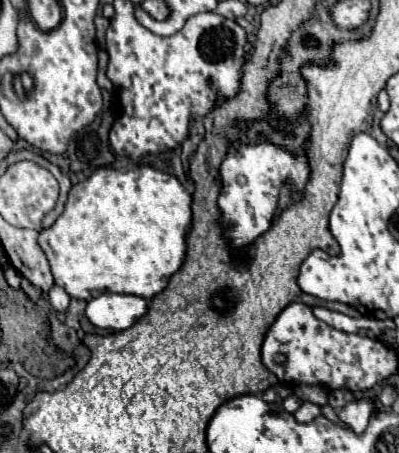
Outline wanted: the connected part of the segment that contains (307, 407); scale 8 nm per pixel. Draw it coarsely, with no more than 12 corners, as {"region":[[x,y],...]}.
{"region":[[303,403],[293,417],[297,421],[313,421],[321,415],[315,403]]}

